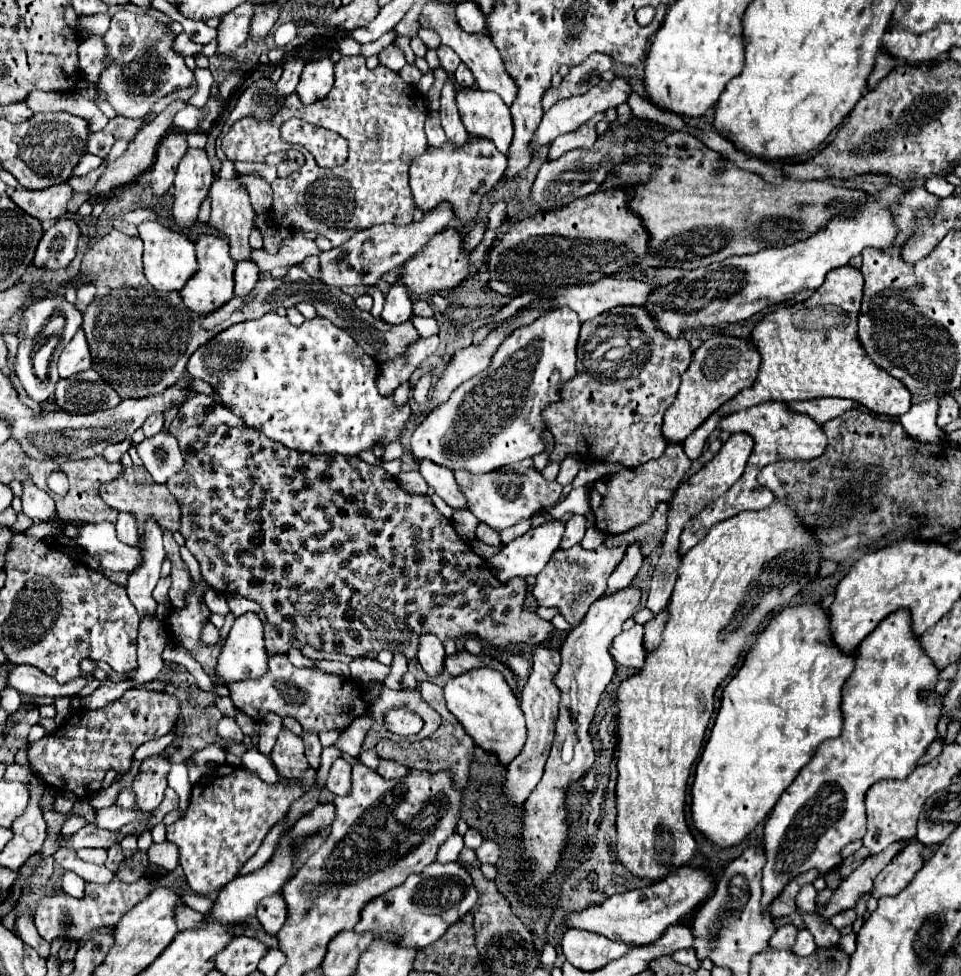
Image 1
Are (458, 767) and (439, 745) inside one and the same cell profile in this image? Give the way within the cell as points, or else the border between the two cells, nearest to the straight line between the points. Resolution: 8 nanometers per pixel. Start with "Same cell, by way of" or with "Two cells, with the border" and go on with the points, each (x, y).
Same cell, by way of (456, 767)

